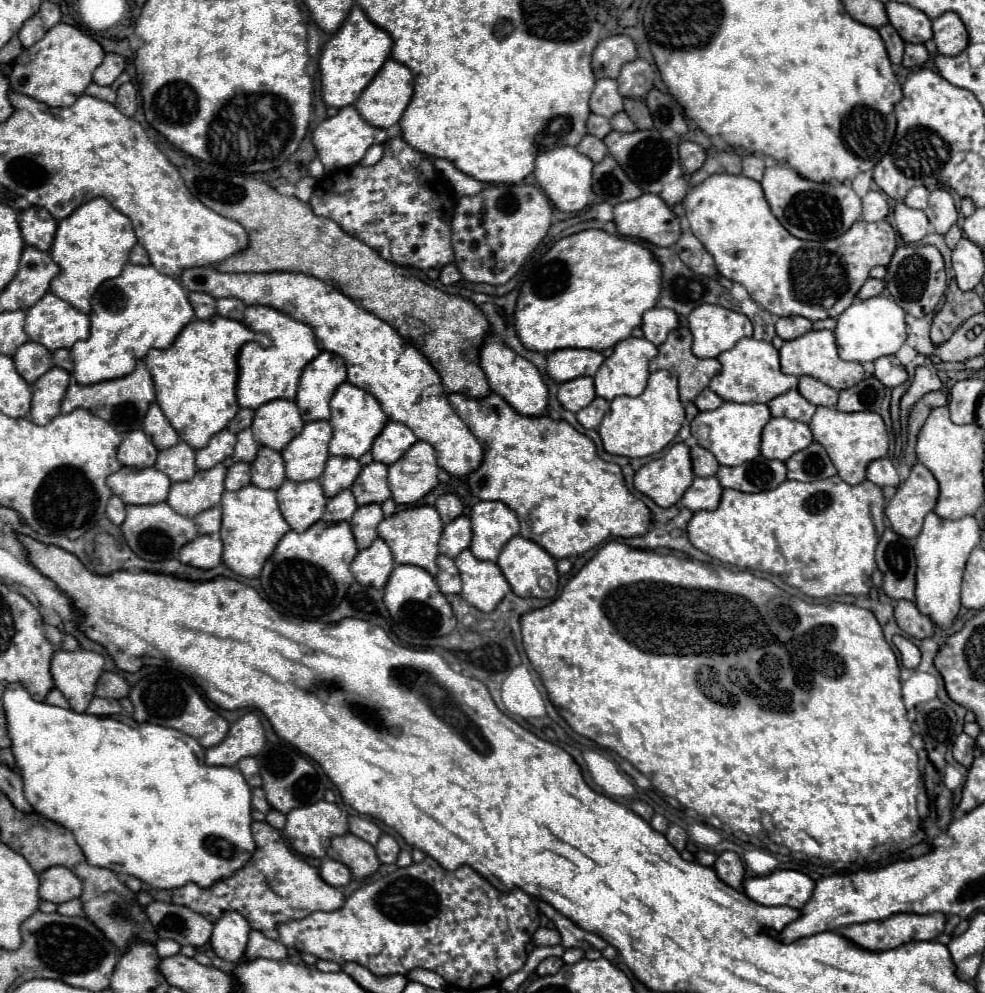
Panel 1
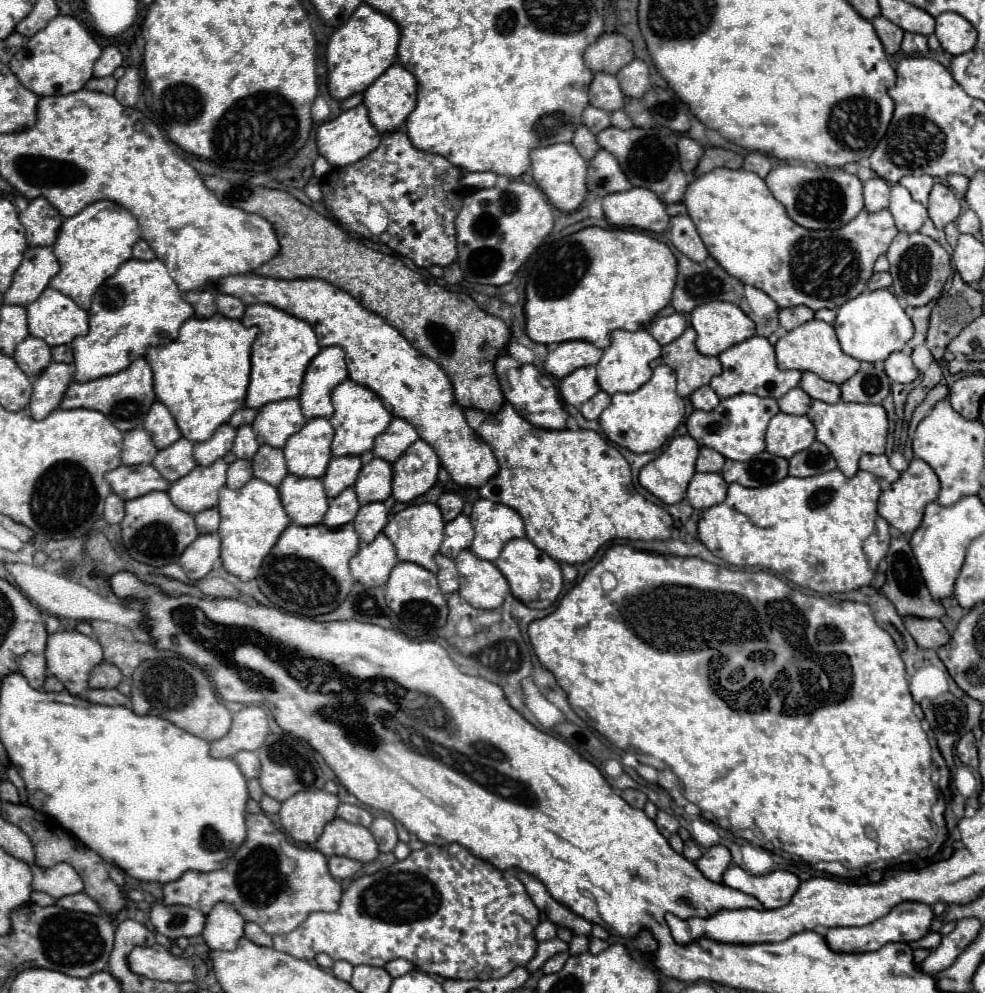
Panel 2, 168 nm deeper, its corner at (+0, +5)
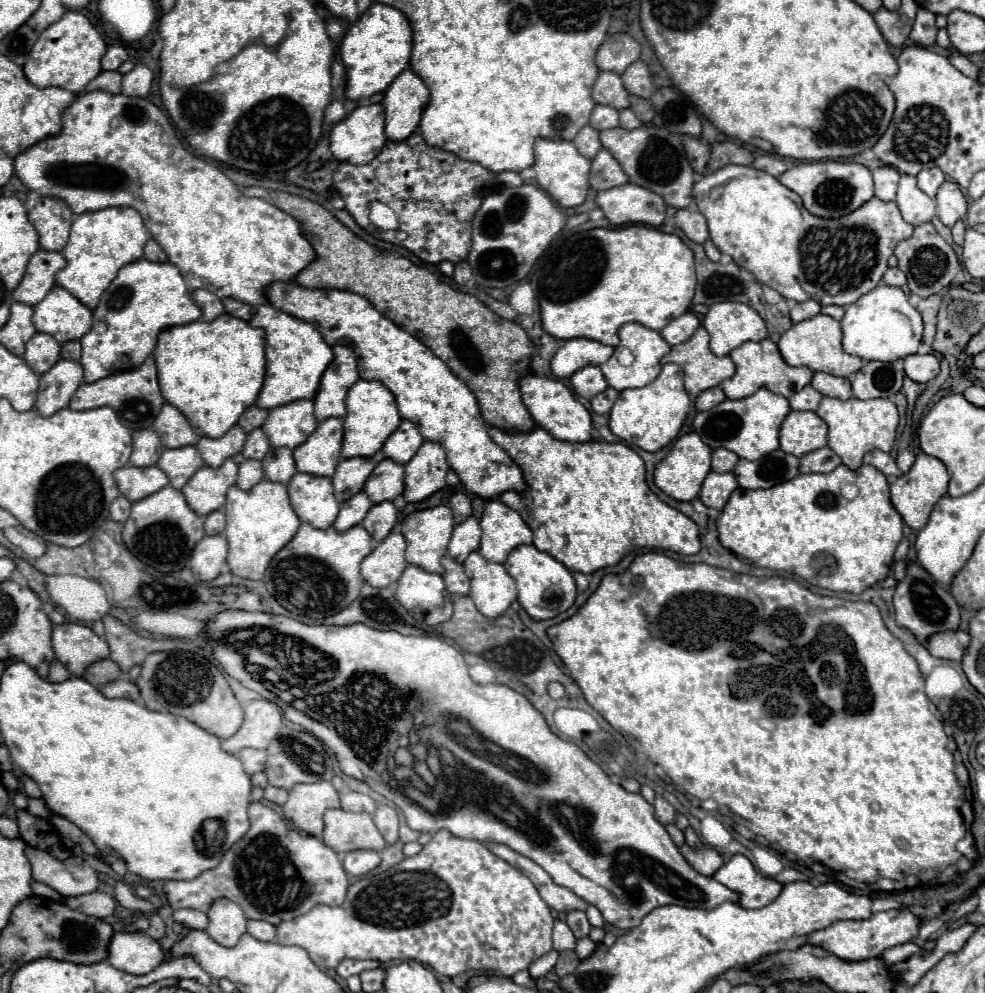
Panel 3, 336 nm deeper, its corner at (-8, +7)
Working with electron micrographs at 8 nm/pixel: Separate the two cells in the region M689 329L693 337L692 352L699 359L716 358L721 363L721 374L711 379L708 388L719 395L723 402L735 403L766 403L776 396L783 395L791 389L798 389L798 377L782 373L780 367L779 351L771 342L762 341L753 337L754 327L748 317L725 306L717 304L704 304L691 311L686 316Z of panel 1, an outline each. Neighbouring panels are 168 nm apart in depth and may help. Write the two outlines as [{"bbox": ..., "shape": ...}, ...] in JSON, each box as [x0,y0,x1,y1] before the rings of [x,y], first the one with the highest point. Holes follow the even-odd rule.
[{"bbox":[686,305,753,359],"shape":[[[700,305],[686,317],[693,337],[692,352],[699,359],[717,358],[741,339],[753,336],[752,321],[722,305]]]},{"bbox":[708,336,798,404],"shape":[[[753,336],[743,338],[716,359],[721,363],[721,374],[711,379],[708,388],[719,395],[723,402],[768,404],[776,396],[798,389],[798,377],[782,373],[779,351],[771,342]]]}]

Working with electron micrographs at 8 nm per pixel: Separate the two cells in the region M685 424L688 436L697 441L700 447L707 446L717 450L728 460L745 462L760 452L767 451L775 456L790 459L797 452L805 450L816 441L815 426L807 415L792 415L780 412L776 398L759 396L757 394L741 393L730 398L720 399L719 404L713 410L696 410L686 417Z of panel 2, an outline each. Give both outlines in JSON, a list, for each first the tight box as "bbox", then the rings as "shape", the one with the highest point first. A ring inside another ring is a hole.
[{"bbox":[686,393,780,462],"shape":[[[741,393],[720,399],[713,410],[696,410],[686,417],[688,436],[700,447],[717,450],[728,460],[745,462],[760,452],[766,451],[766,431],[769,421],[780,411],[776,398],[757,394]]]},{"bbox":[766,412,816,459],"shape":[[[778,412],[771,418],[766,431],[766,451],[790,459],[816,441],[815,426],[807,415]]]}]

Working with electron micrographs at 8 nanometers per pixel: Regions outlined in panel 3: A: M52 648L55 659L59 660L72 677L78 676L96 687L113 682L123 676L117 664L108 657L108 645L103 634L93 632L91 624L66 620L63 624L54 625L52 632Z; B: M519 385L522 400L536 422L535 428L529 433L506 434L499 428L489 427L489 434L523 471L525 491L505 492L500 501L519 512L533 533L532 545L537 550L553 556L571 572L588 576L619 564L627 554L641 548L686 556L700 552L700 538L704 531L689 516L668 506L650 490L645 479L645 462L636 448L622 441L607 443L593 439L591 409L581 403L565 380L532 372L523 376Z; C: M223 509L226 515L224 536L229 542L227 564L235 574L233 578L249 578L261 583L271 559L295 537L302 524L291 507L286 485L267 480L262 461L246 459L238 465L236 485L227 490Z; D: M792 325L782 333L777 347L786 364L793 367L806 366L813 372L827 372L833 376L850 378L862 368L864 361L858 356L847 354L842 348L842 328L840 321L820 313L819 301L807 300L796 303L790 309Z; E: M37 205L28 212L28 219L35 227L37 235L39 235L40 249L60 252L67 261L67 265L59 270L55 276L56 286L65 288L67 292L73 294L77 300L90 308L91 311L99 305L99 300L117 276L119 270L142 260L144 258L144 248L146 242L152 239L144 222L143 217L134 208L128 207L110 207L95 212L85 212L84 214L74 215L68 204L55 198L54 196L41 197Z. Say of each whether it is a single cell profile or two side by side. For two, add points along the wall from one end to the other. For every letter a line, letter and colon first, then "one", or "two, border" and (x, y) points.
A: two, border (107, 657), (92, 663), (83, 672), (82, 676)
B: two, border (536, 425), (539, 425), (558, 439), (579, 442), (593, 440)
C: two, border (265, 479), (261, 479), (249, 489), (242, 489), (236, 485)
D: two, border (820, 313), (806, 319), (792, 323)
E: two, border (74, 215), (66, 243), (59, 250)

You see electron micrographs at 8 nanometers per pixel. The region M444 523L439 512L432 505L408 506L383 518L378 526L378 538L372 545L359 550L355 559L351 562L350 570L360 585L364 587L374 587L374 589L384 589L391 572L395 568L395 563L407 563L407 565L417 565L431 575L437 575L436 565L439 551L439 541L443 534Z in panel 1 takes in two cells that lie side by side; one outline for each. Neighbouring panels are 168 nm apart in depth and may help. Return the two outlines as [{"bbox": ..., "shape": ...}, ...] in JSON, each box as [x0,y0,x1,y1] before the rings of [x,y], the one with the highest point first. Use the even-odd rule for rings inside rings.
[{"bbox":[378,505,444,575],"shape":[[[432,505],[408,506],[383,518],[378,526],[378,538],[383,539],[391,549],[395,563],[407,563],[407,565],[417,565],[431,575],[437,575],[436,565],[439,551],[439,541],[443,534],[444,523],[439,512]]]},{"bbox":[350,538,394,589],"shape":[[[380,538],[375,539],[371,546],[359,550],[350,566],[356,582],[374,589],[384,589],[394,568],[392,551]]]}]

